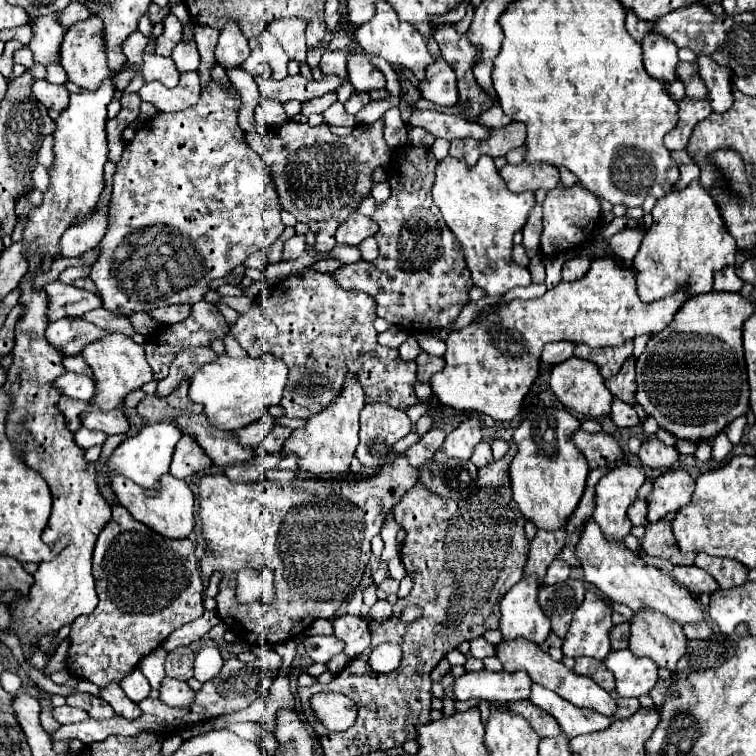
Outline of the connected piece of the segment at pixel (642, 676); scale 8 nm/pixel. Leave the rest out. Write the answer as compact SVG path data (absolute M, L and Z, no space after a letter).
M628 649L612 651L604 665L616 677L616 693L620 697L640 697L650 693L656 683L658 665L652 659L634 655Z

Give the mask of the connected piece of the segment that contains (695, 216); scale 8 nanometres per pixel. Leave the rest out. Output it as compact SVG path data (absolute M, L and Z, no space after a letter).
M692 181L686 189L670 191L658 199L652 209L652 225L632 261L638 295L644 303L652 303L680 289L686 289L688 297L708 293L712 291L714 271L734 265L736 251L736 241L728 235L718 205L700 181Z

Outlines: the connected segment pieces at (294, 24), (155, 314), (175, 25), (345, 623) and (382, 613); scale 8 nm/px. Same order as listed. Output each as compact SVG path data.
M282 19L282 21L274 21L268 25L268 31L280 41L280 45L284 47L284 51L288 53L290 59L296 59L298 63L306 59L306 23L304 19Z
M168 305L168 307L158 307L158 309L150 311L150 317L162 325L180 323L188 315L190 315L190 305Z
M168 15L164 21L164 31L162 35L156 39L156 55L164 55L164 57L170 57L172 49L176 47L176 43L180 41L182 37L182 23L178 21L176 15Z
M340 615L332 621L334 635L346 643L344 655L350 659L358 657L364 649L370 647L370 623L360 615Z
M376 601L376 605L372 605L368 615L372 621L386 623L386 619L392 619L392 605L388 601Z

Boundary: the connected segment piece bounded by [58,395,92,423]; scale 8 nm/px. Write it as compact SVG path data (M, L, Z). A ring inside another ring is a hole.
M66 395L60 397L58 405L60 405L60 409L62 409L64 417L66 417L66 423L78 423L80 411L90 411L92 409L90 403L86 403L86 401L74 401L74 399L68 399Z

